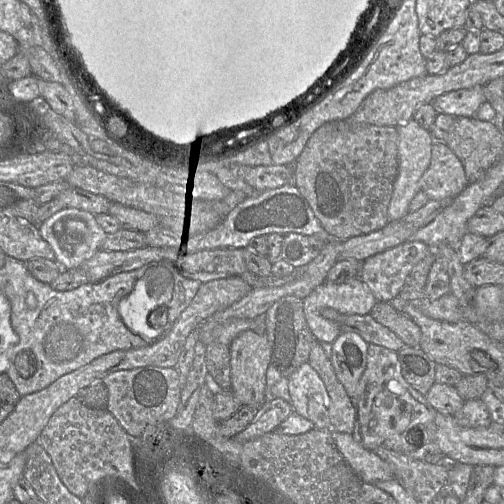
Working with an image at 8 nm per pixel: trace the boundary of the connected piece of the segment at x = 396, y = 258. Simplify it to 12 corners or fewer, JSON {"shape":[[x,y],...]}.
{"shape":[[407,241],[365,259],[357,278],[391,302],[434,250]]}

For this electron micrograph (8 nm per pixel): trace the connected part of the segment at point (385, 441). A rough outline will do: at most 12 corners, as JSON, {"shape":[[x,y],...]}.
{"shape":[[369,344],[352,436],[444,464],[438,411]]}

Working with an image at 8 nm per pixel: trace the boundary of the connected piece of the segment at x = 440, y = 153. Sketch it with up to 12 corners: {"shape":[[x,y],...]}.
{"shape":[[434,141],[419,181],[431,200],[455,198],[469,184],[464,166]]}

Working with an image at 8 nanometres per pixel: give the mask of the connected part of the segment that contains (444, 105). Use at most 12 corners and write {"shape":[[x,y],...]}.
{"shape":[[483,86],[440,95],[440,114],[475,117],[485,101]]}

